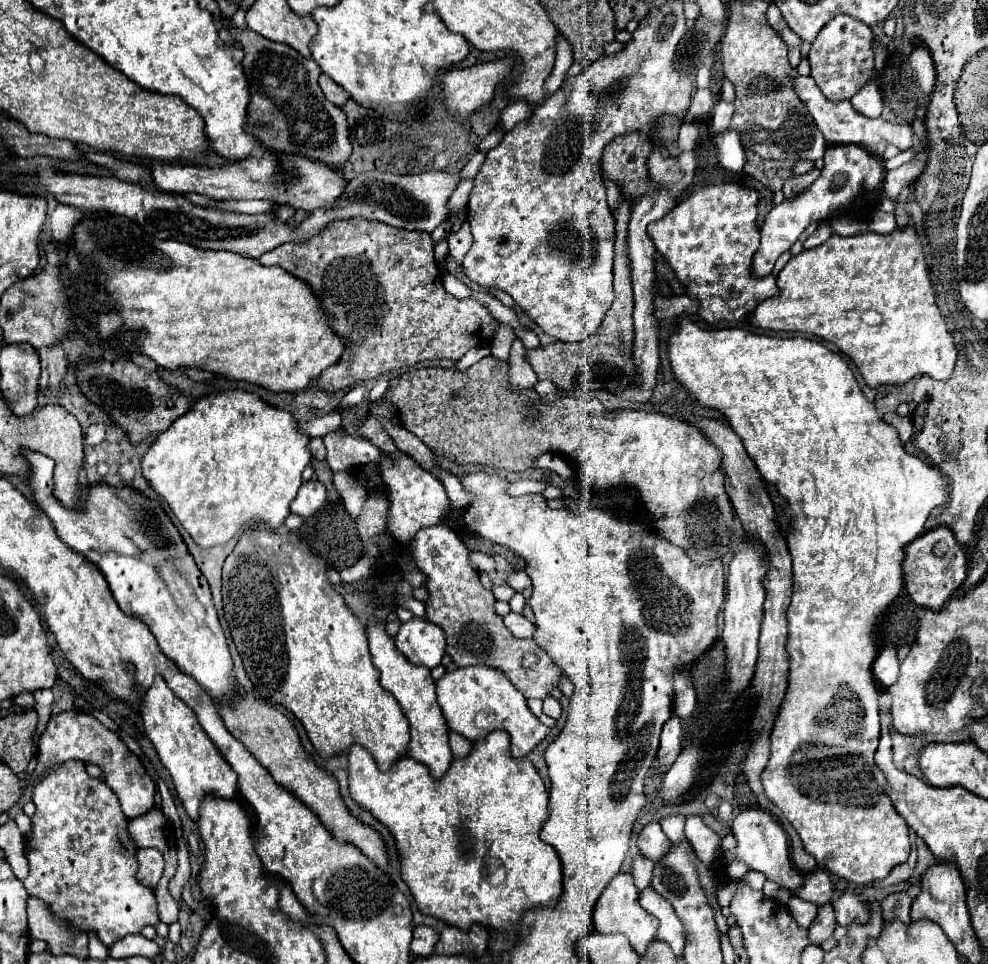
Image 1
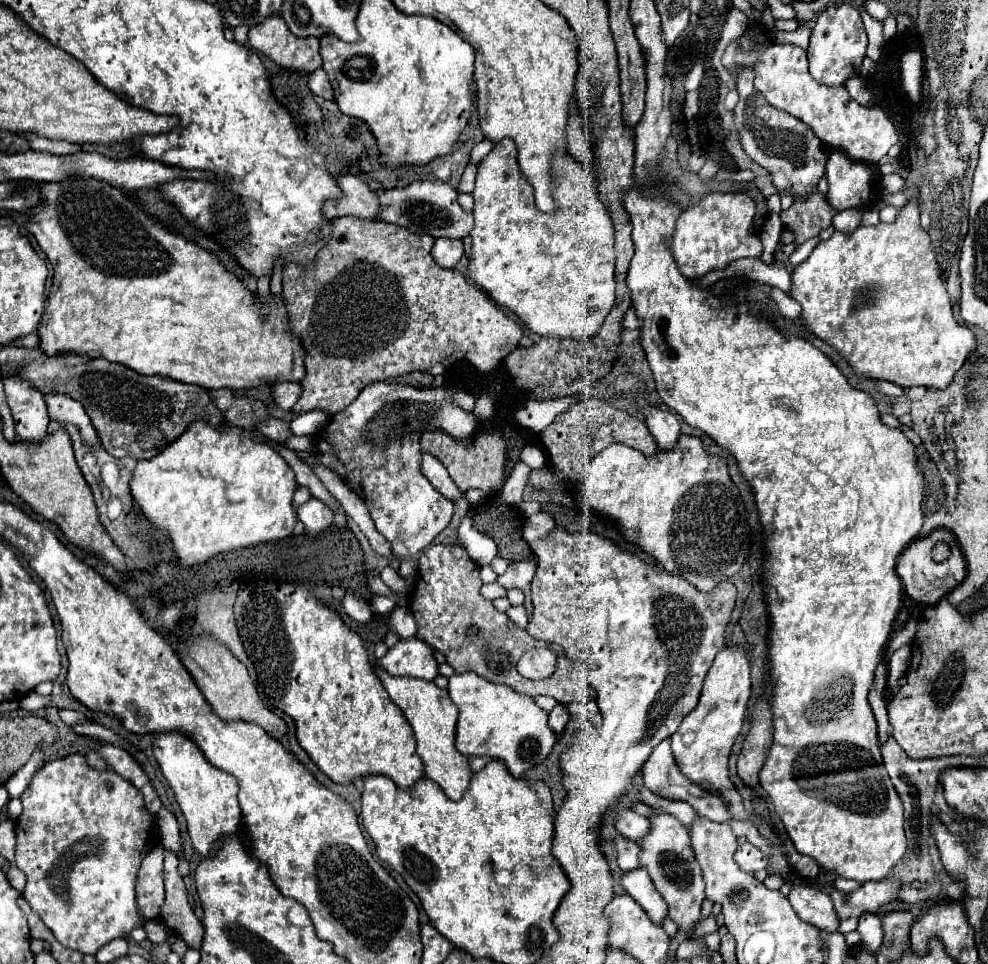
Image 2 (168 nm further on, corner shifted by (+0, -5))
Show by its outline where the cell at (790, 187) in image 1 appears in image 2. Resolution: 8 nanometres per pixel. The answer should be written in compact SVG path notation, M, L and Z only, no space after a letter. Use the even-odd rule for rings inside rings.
M813 189L809 195L795 199L787 211L781 211L781 221L795 233L795 243L801 245L831 225L833 207L819 189Z

